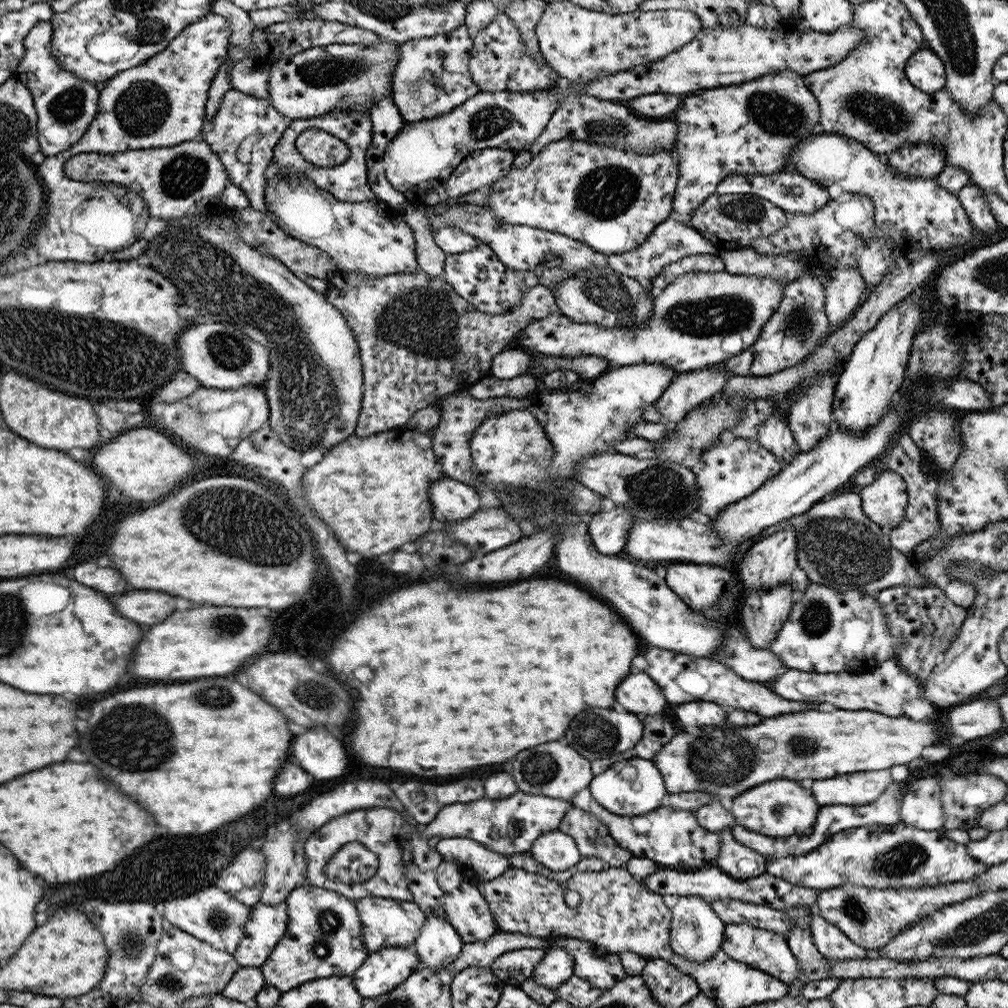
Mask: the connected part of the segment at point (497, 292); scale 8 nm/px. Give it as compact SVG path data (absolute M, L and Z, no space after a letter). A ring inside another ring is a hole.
M477 240L477 246L468 252L459 254L448 254L445 256L446 274L442 274L442 278L453 286L454 291L464 298L472 306L476 306L476 310L492 315L506 313L512 311L520 305L521 297L533 286L538 284L538 275L532 271L516 270L505 266L488 244Z

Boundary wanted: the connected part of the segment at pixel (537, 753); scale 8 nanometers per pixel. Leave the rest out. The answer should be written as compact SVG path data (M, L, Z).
M546 742L530 750L522 750L512 762L512 776L519 791L531 795L544 795L565 801L572 800L576 793L590 785L593 780L591 761L562 742Z

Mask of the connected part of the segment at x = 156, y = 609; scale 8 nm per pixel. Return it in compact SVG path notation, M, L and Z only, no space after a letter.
M130 590L114 602L126 618L138 622L138 624L158 624L162 622L172 610L174 610L174 596L154 592L154 590Z

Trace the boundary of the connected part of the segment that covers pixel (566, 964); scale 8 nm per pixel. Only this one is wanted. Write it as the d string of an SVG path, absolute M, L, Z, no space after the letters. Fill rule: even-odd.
M550 946L545 948L544 957L530 977L536 983L555 990L572 975L574 975L574 955L562 947Z

